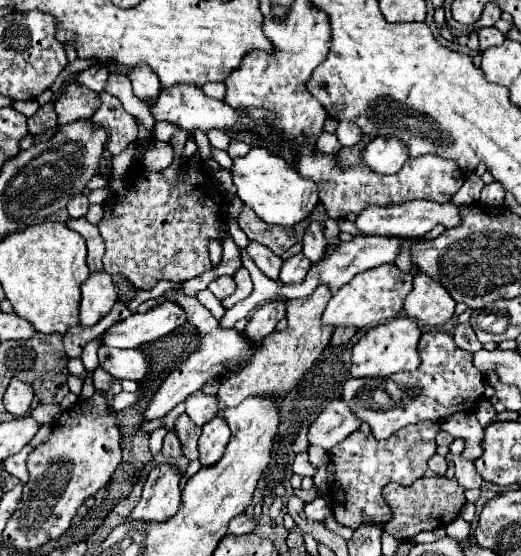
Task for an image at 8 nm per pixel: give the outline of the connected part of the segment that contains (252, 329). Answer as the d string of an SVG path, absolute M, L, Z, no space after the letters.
M283 300L267 302L251 316L243 334L247 334L247 338L251 336L251 342L261 342L267 334L271 334L275 330L275 324L283 316L285 316L285 302Z

